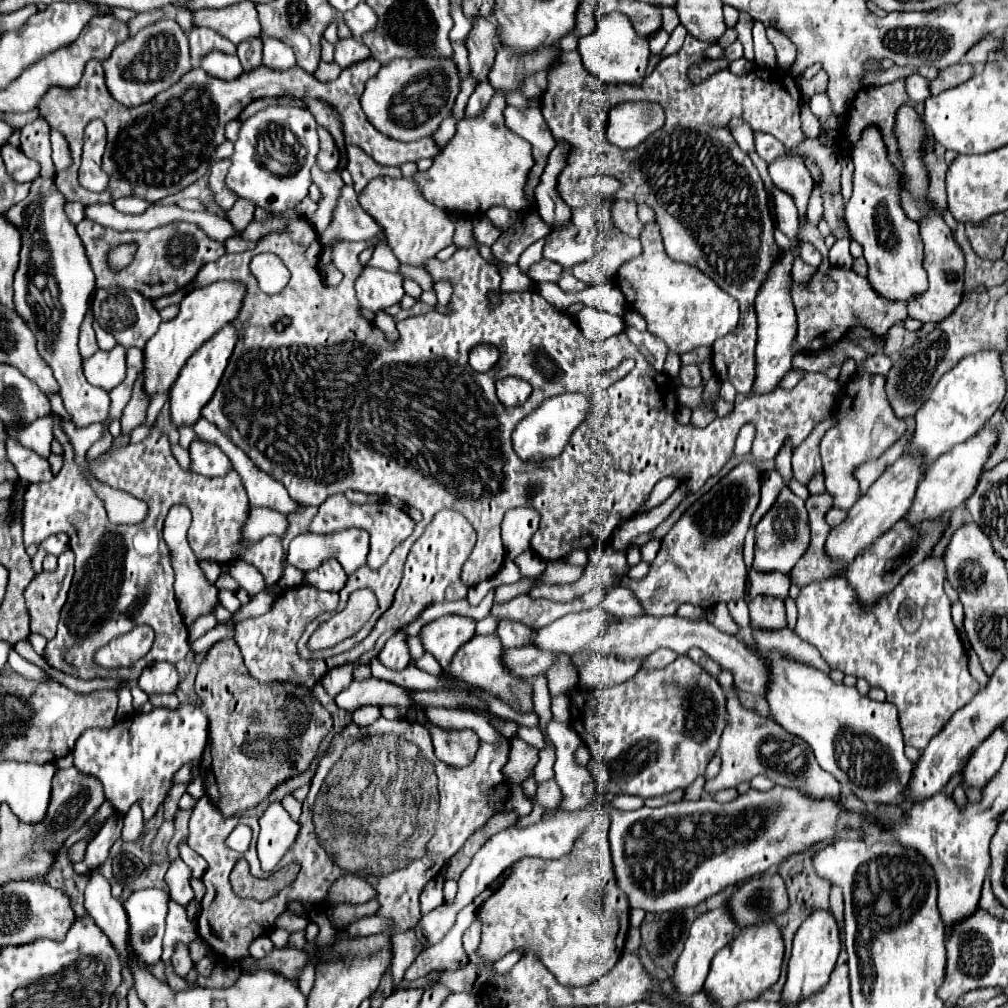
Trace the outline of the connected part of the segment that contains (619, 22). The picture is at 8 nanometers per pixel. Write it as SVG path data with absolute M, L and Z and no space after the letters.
M596 11L595 17L594 33L578 39L578 47L576 47L576 51L582 57L584 69L606 83L630 83L642 77L648 65L648 57L650 57L648 39L634 33L634 27L624 13L612 11L612 13L603 14Z

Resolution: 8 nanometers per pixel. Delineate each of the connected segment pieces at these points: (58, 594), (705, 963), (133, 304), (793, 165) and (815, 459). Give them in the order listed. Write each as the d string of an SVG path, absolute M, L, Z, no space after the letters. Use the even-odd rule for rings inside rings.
M64 551L58 557L58 569L54 573L40 573L30 589L26 589L26 605L32 617L34 633L52 639L56 635L56 623L60 619L60 609L66 601L66 593L71 587L74 575L74 555Z
M726 905L718 907L718 909L712 909L712 911L706 911L704 915L700 915L692 927L690 927L690 935L686 939L686 945L684 945L684 951L682 955L678 957L676 961L676 973L674 973L674 985L678 989L678 993L682 995L690 995L690 993L696 993L698 989L704 987L704 981L708 977L708 969L710 969L710 963L712 963L712 957L722 949L726 947L732 937L736 933L736 923L732 919L732 913Z
M116 287L116 295L112 295L112 289L106 291L94 291L92 293L92 311L96 321L100 323L102 329L106 329L108 333L112 333L116 337L116 341L124 347L138 347L144 349L144 343L158 331L160 325L160 315L158 311L154 311L152 301L142 297L138 291L134 289L118 289Z
M784 153L768 169L770 169L770 177L772 177L774 185L780 189L786 189L786 193L790 193L794 197L794 201L798 205L798 213L800 213L800 217L804 217L808 197L812 193L814 183L812 183L810 171L804 167L802 157L794 155L794 153Z
M830 415L826 417L826 421L820 421L812 433L808 435L808 439L794 451L792 455L792 473L800 483L808 483L810 477L818 471L822 471L822 463L820 463L820 439L824 437L824 433L828 429L832 429L838 423L838 415Z

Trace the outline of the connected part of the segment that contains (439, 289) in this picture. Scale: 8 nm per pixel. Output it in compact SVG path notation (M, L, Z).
M440 281L434 285L434 291L436 291L436 297L438 297L438 303L436 305L442 305L446 307L450 303L450 295L452 295L452 285L446 283L446 281Z

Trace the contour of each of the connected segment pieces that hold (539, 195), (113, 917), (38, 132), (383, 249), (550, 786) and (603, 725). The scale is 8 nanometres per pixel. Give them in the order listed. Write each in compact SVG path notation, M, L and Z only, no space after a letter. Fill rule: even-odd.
M556 145L548 157L548 165L540 177L540 183L534 189L538 215L552 231L568 225L572 215L570 207L558 197L556 191L556 177L562 171L562 165L566 165L566 145Z
M98 869L90 871L84 891L84 907L110 941L114 941L114 947L122 949L122 955L126 957L126 911L122 909L122 903L112 897L110 883Z
M36 119L36 121L32 121L20 129L20 133L22 133L20 135L20 149L30 159L36 159L42 165L42 177L44 179L50 179L56 173L52 159L50 159L48 131L50 131L50 127L42 119Z
M378 244L374 247L372 259L368 261L368 265L380 267L380 269L386 269L386 271L398 271L400 261L394 257L394 253L390 253L386 244Z
M550 779L546 783L540 783L534 801L544 809L544 813L546 811L558 811L560 801L562 801L562 793L560 793L560 787L556 785L556 781Z
M686 655L678 657L674 663L670 663L668 667L664 669L640 669L630 681L624 681L620 685L614 685L614 687L606 687L606 689L578 689L578 695L572 694L572 701L570 705L571 719L578 719L578 723L570 723L576 733L580 735L582 743L586 745L586 749L590 751L590 761L586 765L586 769L590 771L590 775L594 777L596 781L596 793L604 797L606 803L610 803L614 799L614 795L638 795L642 799L648 799L648 797L656 797L656 795L664 795L664 793L670 793L674 789L686 789L694 783L694 779L698 775L702 775L710 763L710 759L714 757L714 753L718 751L718 743L720 743L720 735L722 735L722 729L726 727L726 699L724 699L724 689L718 685L718 681L714 677L710 677L708 673L702 673L702 669L698 665L694 665Z

